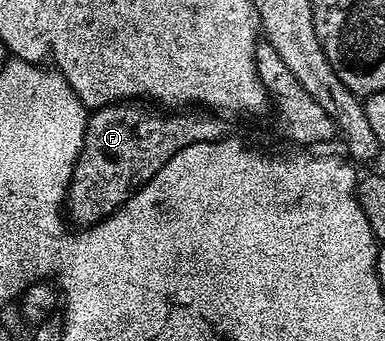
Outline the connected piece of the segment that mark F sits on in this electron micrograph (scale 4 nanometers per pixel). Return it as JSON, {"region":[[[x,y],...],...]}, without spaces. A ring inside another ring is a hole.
{"region":[[[145,103],[106,104],[87,115],[84,142],[74,163],[74,173],[64,201],[71,225],[85,225],[86,215],[90,220],[99,220],[106,213],[115,211],[114,202],[124,202],[129,193],[137,192],[153,178],[160,166],[164,166],[164,162],[168,162],[168,158],[172,158],[172,154],[184,150],[184,146],[220,140],[227,135],[224,125],[206,121],[205,111],[155,110],[142,104]],[[104,200],[114,201],[104,203]]]}

